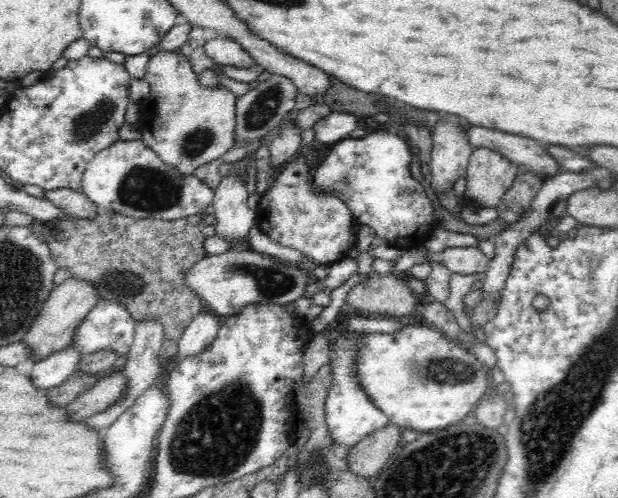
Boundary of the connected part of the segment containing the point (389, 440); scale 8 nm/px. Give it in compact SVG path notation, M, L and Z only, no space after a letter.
M392 424L373 430L347 452L348 469L368 479L381 473L398 452L402 433L402 428Z

